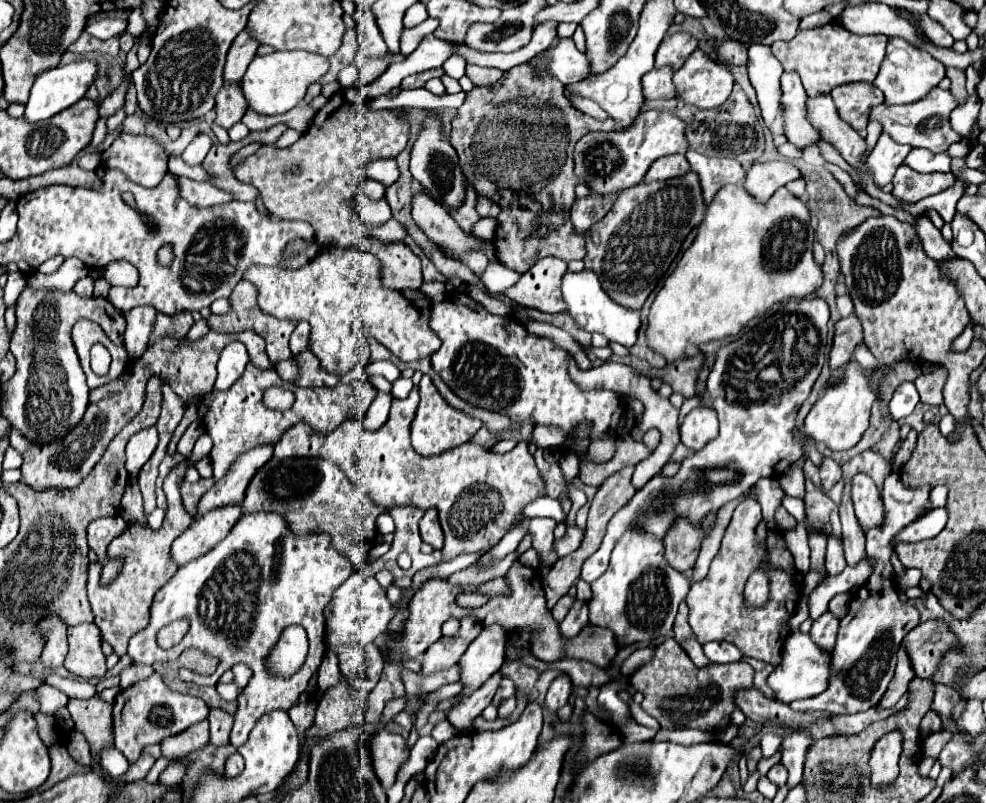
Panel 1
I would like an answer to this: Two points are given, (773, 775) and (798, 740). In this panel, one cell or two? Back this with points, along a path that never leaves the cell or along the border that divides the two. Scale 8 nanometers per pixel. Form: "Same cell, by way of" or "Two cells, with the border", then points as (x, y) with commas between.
Two cells, with the border (780, 762), (787, 768), (788, 771), (788, 781), (786, 785)

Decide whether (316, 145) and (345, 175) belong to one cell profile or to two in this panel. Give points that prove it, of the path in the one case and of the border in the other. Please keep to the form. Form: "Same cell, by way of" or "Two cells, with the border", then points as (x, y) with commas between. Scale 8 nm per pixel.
Same cell, by way of (332, 156), (341, 169)

